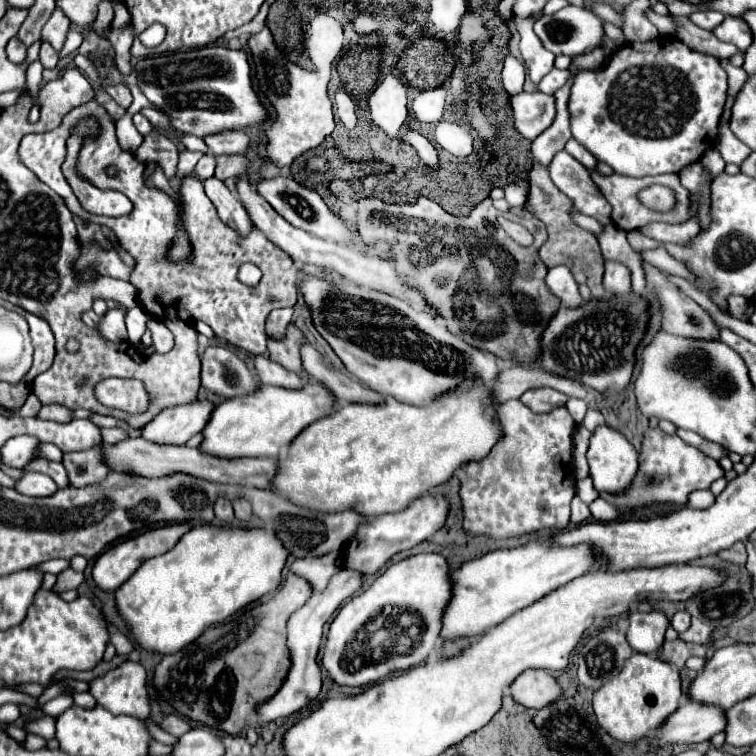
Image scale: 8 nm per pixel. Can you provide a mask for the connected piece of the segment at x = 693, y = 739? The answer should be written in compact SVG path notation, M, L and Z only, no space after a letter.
M683 700L675 714L661 726L653 742L657 746L667 744L697 744L711 740L715 734L725 730L725 712L719 706L699 704Z

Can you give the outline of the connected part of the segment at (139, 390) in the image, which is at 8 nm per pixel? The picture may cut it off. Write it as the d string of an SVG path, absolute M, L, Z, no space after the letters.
M109 378L95 386L95 394L101 404L125 412L145 412L149 404L149 394L139 380Z

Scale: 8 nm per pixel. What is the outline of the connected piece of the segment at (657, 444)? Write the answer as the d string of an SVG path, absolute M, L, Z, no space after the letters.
M649 428L641 442L639 470L627 490L621 494L601 494L609 504L619 510L619 516L625 516L637 508L655 506L655 504L687 504L687 498L695 490L709 488L713 480L721 478L723 470L717 460L705 456L695 446L683 442L677 434L665 434L661 428Z

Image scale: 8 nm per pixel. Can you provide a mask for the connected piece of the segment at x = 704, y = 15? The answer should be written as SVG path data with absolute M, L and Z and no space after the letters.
M693 12L691 16L691 22L693 24L697 24L697 26L701 26L701 28L705 28L705 30L713 30L715 26L719 26L721 22L723 22L723 14L721 12Z

